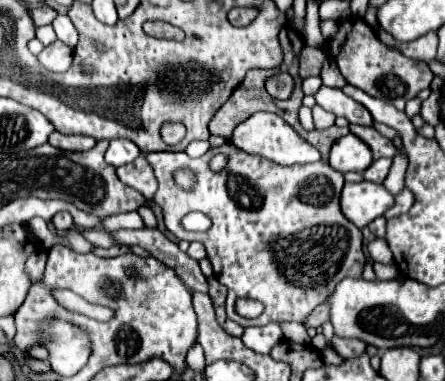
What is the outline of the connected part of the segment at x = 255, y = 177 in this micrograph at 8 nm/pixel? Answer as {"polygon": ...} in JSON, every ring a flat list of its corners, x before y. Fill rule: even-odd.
{"polygon":[[224,143,220,147,212,147,200,159,192,159,186,153,160,151,148,153,148,163,154,167,154,175,158,179,158,191,154,195,154,203,164,211,164,223,170,233,178,239,200,241,208,249,208,259,214,267,214,277,228,287,226,297,226,313,232,321,242,327,250,325,266,325,266,323,286,323,286,321,304,321,304,317,324,303,324,299,334,291,334,287,344,277,360,277,362,267,366,263,362,251,362,231,350,223,340,209,340,193,344,185,344,173,334,171,328,163,310,163,310,165,292,165,282,167,268,159,258,159,254,155,244,155,238,147],[218,153,228,157,228,163,222,171,210,169,210,159],[190,169,196,177,192,189,182,189,174,181,174,173],[190,211,202,211,212,219,212,227,206,233,188,233,180,227,180,219],[236,297,250,297,264,303,264,313,256,319,240,317,234,309]]}

